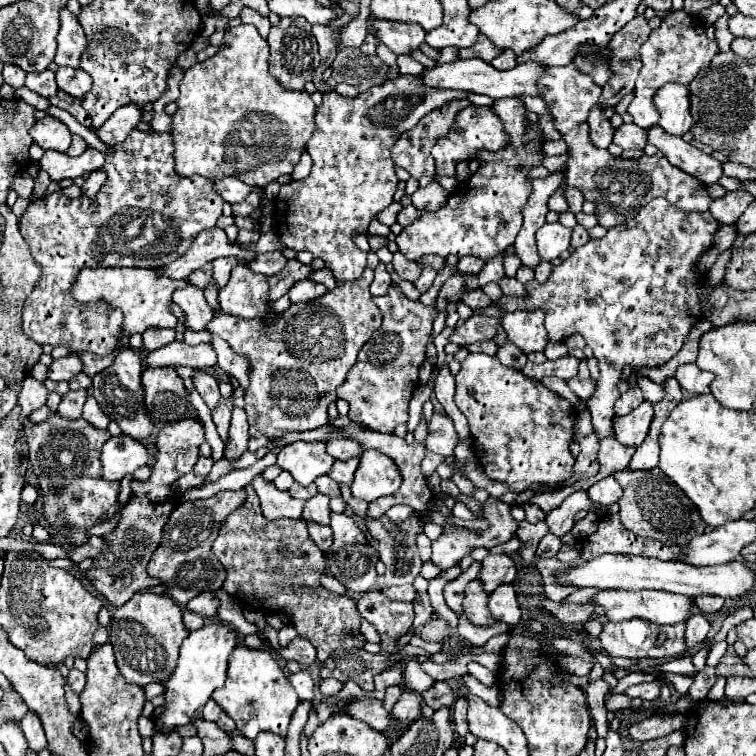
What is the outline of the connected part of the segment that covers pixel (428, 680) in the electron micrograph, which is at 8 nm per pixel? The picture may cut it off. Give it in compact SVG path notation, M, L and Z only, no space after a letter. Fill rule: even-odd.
M409 660L405 664L405 670L403 670L403 684L413 690L413 692L425 692L427 688L433 686L433 678L427 676L423 670L421 670L421 664L417 660Z

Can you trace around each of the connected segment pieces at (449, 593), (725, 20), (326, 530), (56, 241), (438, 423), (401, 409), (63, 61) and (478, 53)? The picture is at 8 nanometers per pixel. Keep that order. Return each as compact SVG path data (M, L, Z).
M473 562L473 564L469 566L469 570L465 570L457 580L453 580L453 582L449 582L449 584L445 586L445 602L447 602L447 606L449 606L457 616L463 614L465 586L467 586L467 582L471 582L473 578L479 576L479 566L481 566L481 562Z
M725 14L723 18L719 18L715 22L715 40L717 40L721 52L731 50L731 42L735 40L735 36L729 32L729 26L727 24L729 24L729 14Z
M307 522L307 528L309 528L309 536L311 540L319 546L319 550L327 552L331 550L331 528L329 526L319 526L319 524L313 524L313 522Z
M133 130L121 144L115 144L115 146L111 146L111 148L113 148L113 152L105 156L105 164L103 164L103 168L101 168L101 170L107 174L107 180L105 180L105 184L101 186L99 194L97 194L97 202L99 202L99 210L97 210L97 212L91 210L91 200L89 200L87 196L81 196L81 198L71 200L71 198L67 198L63 192L53 192L53 194L45 196L45 198L41 198L41 200L37 200L37 202L31 202L29 208L25 210L25 214L23 214L21 220L19 220L21 236L23 236L25 242L29 244L29 250L31 250L31 256L33 256L35 264L41 268L41 278L39 278L35 290L27 296L25 306L23 306L23 332L25 332L29 338L33 338L37 344L41 344L41 346L45 346L45 344L49 344L49 346L53 346L53 348L63 346L63 348L67 348L69 352L75 352L75 354L85 354L85 352L91 352L91 354L97 354L97 356L107 356L107 354L111 354L111 352L115 350L115 346L117 346L119 336L121 336L121 334L119 334L119 326L121 326L121 322L123 322L123 314L119 314L119 310L111 310L111 306L107 306L107 302L89 302L89 304L85 304L85 302L75 302L75 300L71 298L71 282L75 282L75 276L79 276L79 270L83 270L83 268L87 268L87 266L89 266L89 268L95 268L95 266L143 266L143 268L167 266L167 262L173 262L175 258L181 258L181 256L189 250L189 246L191 246L191 242L195 240L195 236L197 236L201 230L205 230L205 228L213 228L215 222L219 220L219 216L223 214L223 198L221 198L219 194L215 194L215 188L213 188L213 182L211 182L211 180L207 180L207 178L183 178L183 176L177 176L177 172L173 170L175 162L173 162L173 138L171 138L171 134L153 132L153 130L151 130L151 132Z
M435 414L429 422L429 436L425 440L425 448L441 456L451 456L457 442L459 442L459 436L453 428L451 418Z
M395 284L385 296L375 296L373 302L383 314L383 324L361 348L355 366L337 388L337 398L349 402L349 418L353 422L391 434L399 424L407 422L407 404L419 384L419 370L425 362L425 346L437 310L419 300L409 300Z
M63 8L61 10L61 30L57 34L55 64L79 68L85 48L87 48L87 38L85 38L83 28L79 26L77 18L67 8Z
M479 34L477 42L473 46L459 50L459 58L481 58L485 62L491 62L499 54L501 54L501 50L497 46L493 46L491 40L483 38L483 34Z

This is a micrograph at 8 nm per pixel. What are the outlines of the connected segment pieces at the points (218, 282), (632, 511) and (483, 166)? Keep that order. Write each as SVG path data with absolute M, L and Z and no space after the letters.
M217 258L213 262L213 282L217 288L223 288L227 284L227 278L235 266L235 258Z
M659 468L625 470L617 472L615 478L625 492L619 502L619 516L623 526L631 532L659 540L663 544L687 544L691 542L691 538L703 534L705 522L699 516L697 506Z
M501 98L493 102L493 112L501 118L509 144L503 150L479 150L479 170L469 178L469 184L453 190L449 200L437 212L427 212L395 238L399 252L408 260L417 260L423 254L455 254L455 256L477 256L491 260L515 242L519 226L523 222L521 210L531 196L529 170L541 166L545 154L539 140L525 140L527 136L527 108L519 98Z

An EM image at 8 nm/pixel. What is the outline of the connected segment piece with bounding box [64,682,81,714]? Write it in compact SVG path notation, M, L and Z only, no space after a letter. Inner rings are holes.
M67 683L64 684L65 688L65 700L68 705L68 708L71 713L78 714L81 710L81 703L79 700L78 694L75 694L69 686L67 686Z

